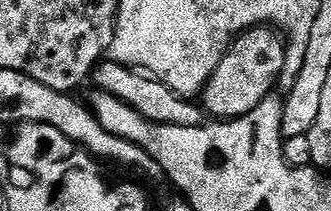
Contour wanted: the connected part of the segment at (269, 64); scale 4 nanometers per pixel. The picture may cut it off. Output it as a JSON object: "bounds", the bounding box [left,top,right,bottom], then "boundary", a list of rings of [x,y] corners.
{"bounds":[204,25,285,121],"boundary":[[[268,25],[251,27],[237,36],[205,86],[204,110],[214,111],[218,121],[238,119],[251,113],[253,105],[261,103],[263,97],[274,94],[278,86],[278,79],[283,73],[285,44],[284,38]]]}

